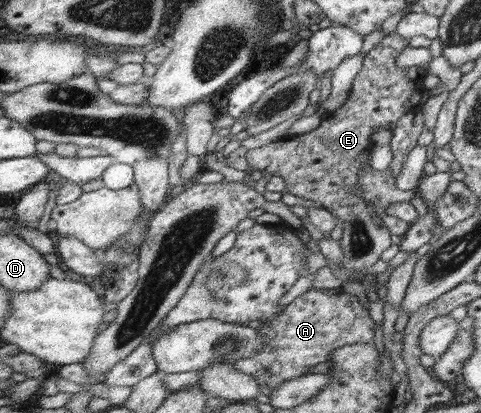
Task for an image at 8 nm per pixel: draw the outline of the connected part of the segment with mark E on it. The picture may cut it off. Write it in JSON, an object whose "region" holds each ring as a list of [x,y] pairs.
{"region":[[[390,33],[389,35],[386,35],[372,50],[370,50],[364,58],[364,62],[362,62],[362,70],[356,74],[356,77],[354,78],[354,81],[351,85],[350,95],[348,95],[348,100],[344,102],[344,105],[340,107],[340,109],[336,111],[330,111],[328,113],[325,113],[322,122],[318,126],[317,129],[313,130],[312,132],[308,132],[307,134],[300,134],[300,135],[292,135],[290,137],[285,137],[278,142],[272,142],[271,144],[268,144],[267,146],[262,146],[262,148],[254,148],[254,150],[247,150],[246,154],[246,160],[247,165],[249,166],[248,169],[251,170],[260,170],[263,174],[271,174],[271,176],[279,176],[280,178],[284,179],[284,182],[286,182],[286,192],[290,192],[294,194],[294,196],[300,197],[302,199],[311,200],[312,202],[317,202],[320,204],[320,206],[328,212],[330,212],[334,217],[338,218],[340,222],[342,222],[343,225],[343,235],[342,238],[340,238],[340,246],[343,250],[342,254],[342,260],[340,260],[339,266],[333,264],[333,269],[339,273],[340,275],[343,274],[349,274],[350,270],[353,270],[354,272],[362,272],[361,270],[364,270],[364,268],[368,268],[369,266],[372,266],[373,264],[376,264],[378,260],[380,260],[380,254],[386,250],[389,246],[392,246],[392,238],[390,237],[390,231],[384,226],[384,224],[381,222],[377,222],[372,218],[371,213],[367,209],[367,202],[364,202],[364,199],[360,199],[356,197],[355,194],[353,194],[353,190],[357,187],[357,182],[359,179],[359,174],[363,173],[365,171],[365,168],[367,167],[366,164],[368,164],[371,154],[372,154],[372,134],[376,132],[377,130],[388,130],[390,134],[392,134],[392,130],[394,130],[394,126],[400,122],[402,117],[405,117],[408,112],[414,112],[414,111],[408,111],[404,110],[404,102],[408,100],[408,96],[412,94],[412,92],[418,92],[422,86],[416,86],[416,80],[412,82],[412,80],[408,80],[406,76],[404,76],[404,70],[402,70],[402,67],[398,67],[396,65],[396,58],[398,58],[398,54],[402,52],[403,48],[406,48],[406,46],[409,45],[409,40],[406,40],[405,38],[402,38],[398,33]]]}

